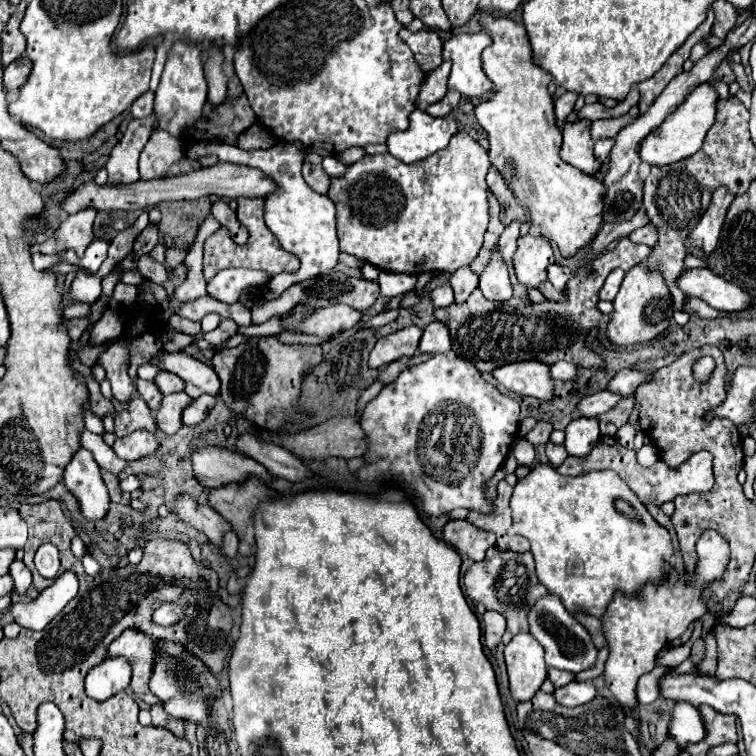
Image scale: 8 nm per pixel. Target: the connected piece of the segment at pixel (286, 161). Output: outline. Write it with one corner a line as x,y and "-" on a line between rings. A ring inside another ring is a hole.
298,141
278,143
264,151
262,149
260,151
244,151
240,147
228,147
227,143
196,143
196,145
190,145
186,151
186,156
192,160
212,154
218,155
220,161
258,167
276,183
276,189
264,197
264,223
274,233
274,237
280,241
280,245
300,259
300,269
287,276
279,274
273,277
266,285
264,295
266,300
277,298
290,286
300,283
308,277
316,277
320,273
330,271
338,263
340,247
338,247
336,221
334,221
336,207
326,195
312,191
306,185
306,181
302,179
300,167
304,163
306,149

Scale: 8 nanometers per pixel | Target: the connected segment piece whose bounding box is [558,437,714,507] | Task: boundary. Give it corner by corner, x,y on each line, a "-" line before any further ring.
600,437
600,441
594,445
594,449
588,457
568,457
558,467
558,473
562,473
562,475
582,475
582,473
596,471
596,469
614,469
620,475
620,479
636,493
636,497
644,505
656,505
656,507
664,505
666,501
674,501
674,497
678,497
678,495
710,491
712,483
714,483
712,453
708,453
708,451
698,451
696,455
692,455
692,459
688,459
686,463
682,463
676,469
668,467
662,459
658,459
652,467
642,467
636,461
636,451
624,449
614,437

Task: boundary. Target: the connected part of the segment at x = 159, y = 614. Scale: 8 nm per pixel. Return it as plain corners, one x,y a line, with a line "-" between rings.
168,603
168,605
162,605
156,613
154,613
154,621
160,623
160,625
172,625
176,621
180,621
182,617
182,607
180,605
174,605
174,603

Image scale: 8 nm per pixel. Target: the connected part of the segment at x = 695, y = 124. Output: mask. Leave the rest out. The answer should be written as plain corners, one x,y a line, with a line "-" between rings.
706,81
702,85
698,85
688,99
660,125
656,127
642,143
640,147
640,157
642,161
650,163
650,165
670,165
676,161
682,161
686,157
692,157
704,143
704,137
708,133
708,129
714,125
714,117
716,117
716,103
718,103
718,93
714,89
714,83

